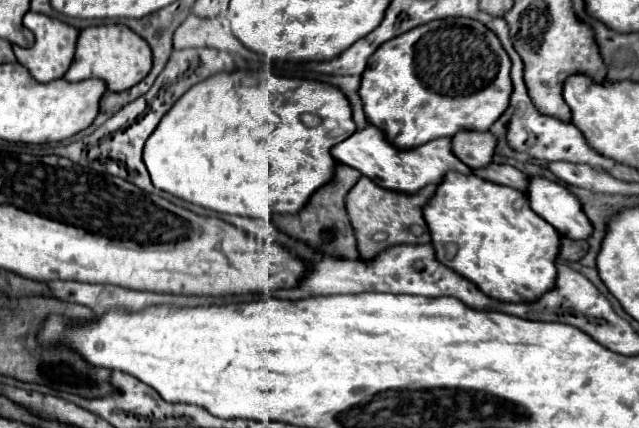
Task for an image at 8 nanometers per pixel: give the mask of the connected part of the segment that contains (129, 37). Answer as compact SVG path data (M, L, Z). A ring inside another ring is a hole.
M96 25L80 31L76 43L74 63L66 71L64 79L70 83L84 79L102 79L108 91L126 91L140 83L152 69L152 53L148 43L140 39L132 29L124 25Z

